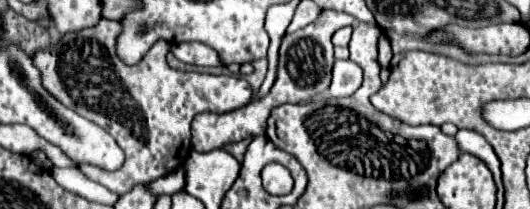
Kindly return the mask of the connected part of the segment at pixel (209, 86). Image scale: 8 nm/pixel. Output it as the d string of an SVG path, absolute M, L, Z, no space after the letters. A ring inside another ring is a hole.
M100 19L98 25L90 29L80 29L78 33L66 33L60 39L62 47L46 47L38 49L34 53L34 65L42 71L44 87L66 107L74 109L76 113L82 113L82 117L90 119L92 123L106 129L120 149L126 153L124 165L116 173L108 173L104 169L96 169L92 165L82 165L80 171L86 173L88 179L104 185L112 193L128 193L136 183L156 181L158 177L172 173L180 165L184 165L188 153L190 153L190 123L198 113L210 111L210 113L228 113L238 107L244 107L250 97L252 89L246 79L226 77L226 75L204 75L204 73L186 73L170 69L166 63L166 53L170 51L168 41L156 41L150 51L142 57L138 65L126 65L116 55L116 39L122 33L120 21ZM126 91L134 101L126 101Z

